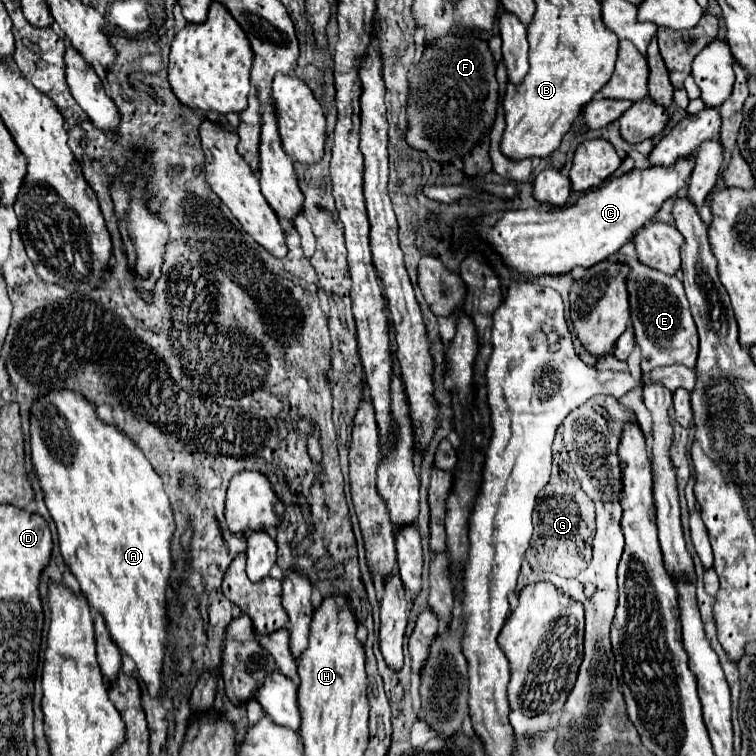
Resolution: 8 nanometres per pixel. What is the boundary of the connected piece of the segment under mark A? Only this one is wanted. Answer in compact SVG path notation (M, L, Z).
M52 390L46 396L40 396L40 398L34 400L34 404L30 408L30 458L32 458L32 466L34 466L34 474L38 478L38 484L40 484L42 492L44 492L46 508L48 508L50 516L52 516L52 520L56 524L58 544L60 544L60 552L62 552L62 558L64 558L66 566L72 570L72 574L80 582L80 588L82 588L84 596L88 598L88 604L96 612L100 612L104 616L106 626L110 630L110 636L114 638L118 648L122 652L126 652L136 662L138 674L144 680L150 696L158 698L160 672L162 672L162 660L164 660L164 642L166 642L166 608L164 608L164 600L166 600L166 584L168 584L168 576L170 576L170 568L172 568L170 538L172 538L174 528L176 528L168 496L166 496L166 492L162 488L162 478L154 472L152 464L146 460L142 450L130 438L126 438L122 432L118 432L112 424L100 422L96 412L94 412L94 408L92 408L92 404L86 402L86 398L80 392L74 392L74 390Z

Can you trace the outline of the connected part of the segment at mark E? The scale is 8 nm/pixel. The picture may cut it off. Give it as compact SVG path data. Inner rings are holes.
M618 254L616 262L630 266L630 272L626 276L626 288L630 300L630 322L634 328L634 340L642 352L642 370L650 372L656 366L670 366L670 364L682 364L694 368L698 358L698 332L694 318L690 314L682 282L676 276L658 272L638 262L636 258L624 254Z

